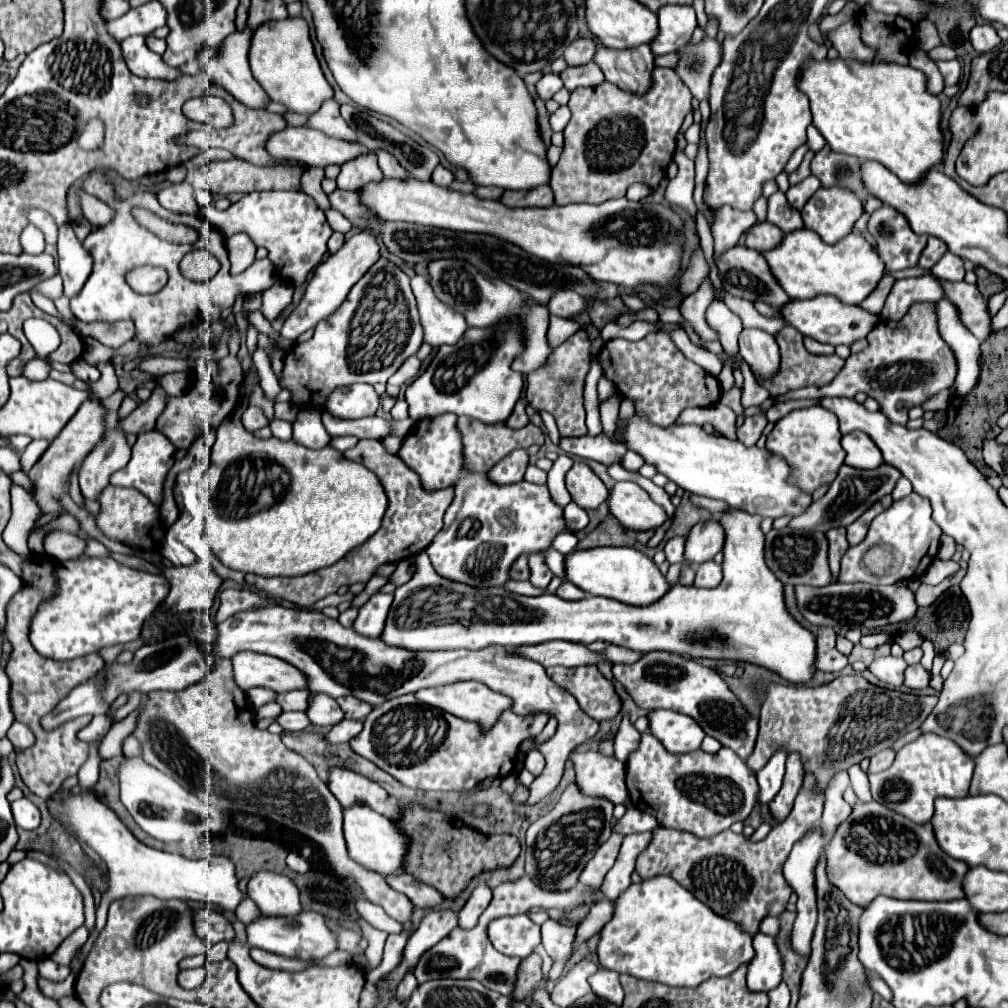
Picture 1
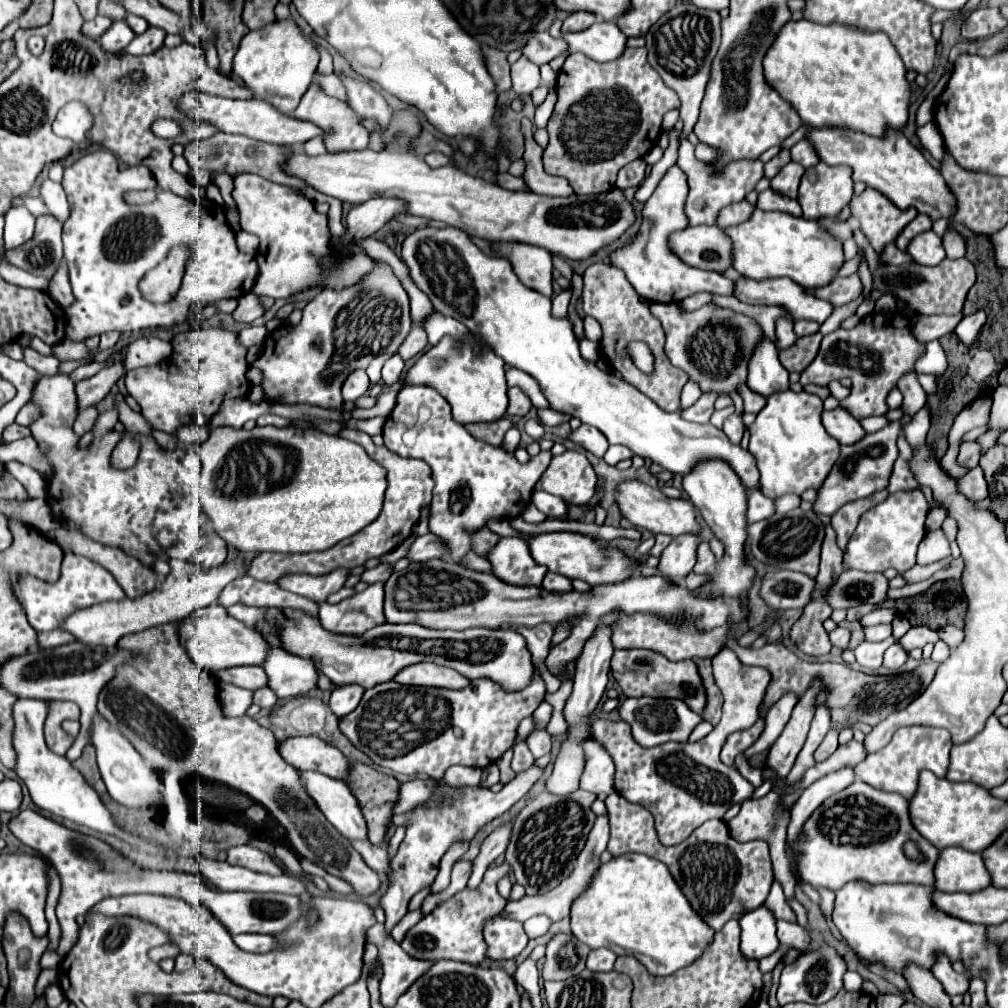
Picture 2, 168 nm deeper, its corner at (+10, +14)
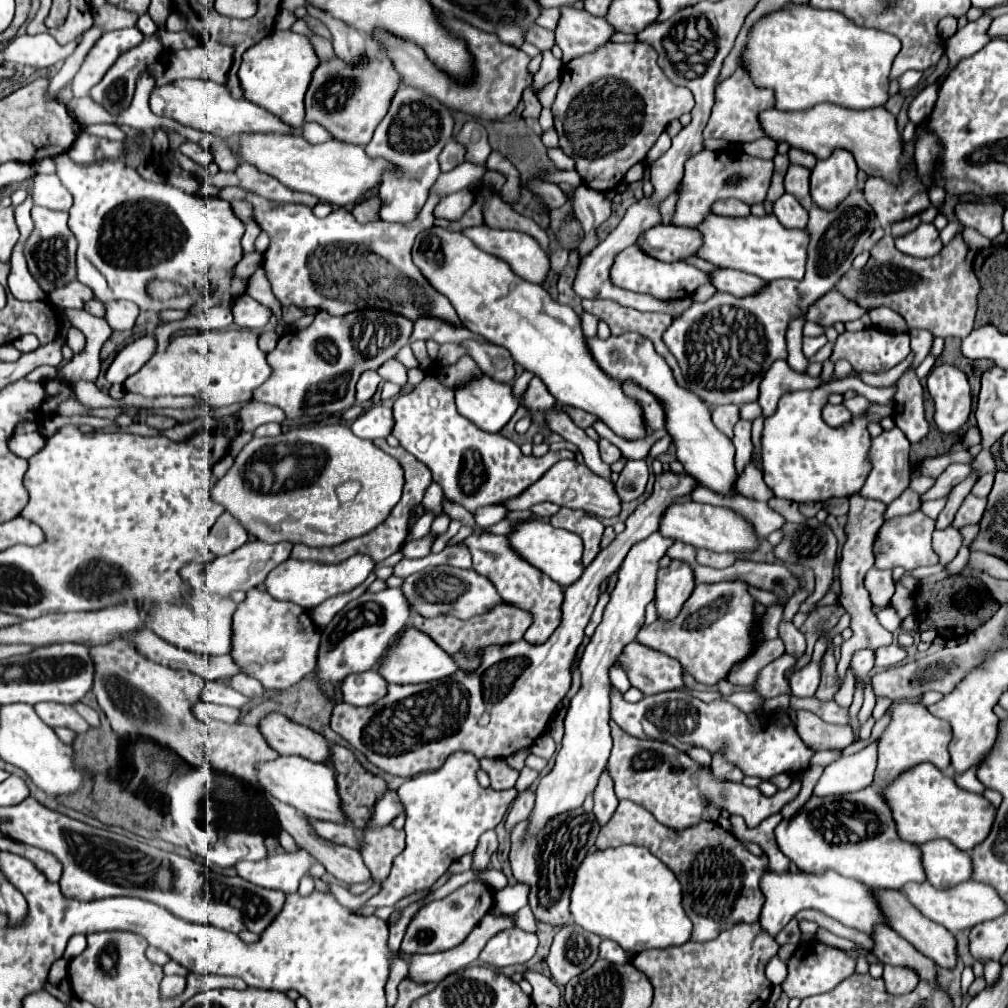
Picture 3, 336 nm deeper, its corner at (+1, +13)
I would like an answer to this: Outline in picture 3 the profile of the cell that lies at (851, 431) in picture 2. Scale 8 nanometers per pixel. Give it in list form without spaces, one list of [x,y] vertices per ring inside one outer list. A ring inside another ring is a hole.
[[[827,403],[823,407],[823,419],[825,419],[827,425],[839,427],[839,425],[845,425],[847,421],[851,421],[851,413],[843,405],[831,405],[831,403]]]

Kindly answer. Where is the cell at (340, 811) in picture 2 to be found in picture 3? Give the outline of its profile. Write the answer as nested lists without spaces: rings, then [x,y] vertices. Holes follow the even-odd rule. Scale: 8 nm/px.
[[[279,755],[273,761],[265,761],[257,765],[257,781],[271,797],[299,809],[301,813],[309,817],[335,821],[335,823],[347,823],[339,807],[339,795],[335,789],[335,771],[329,765],[313,763],[297,755]]]

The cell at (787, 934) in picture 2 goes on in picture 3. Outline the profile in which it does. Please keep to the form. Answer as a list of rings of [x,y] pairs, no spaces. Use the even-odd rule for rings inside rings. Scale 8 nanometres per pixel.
[[[885,965],[883,979],[885,979],[887,991],[893,993],[893,995],[909,993],[919,983],[917,971],[909,969],[909,967],[893,967],[893,965]]]

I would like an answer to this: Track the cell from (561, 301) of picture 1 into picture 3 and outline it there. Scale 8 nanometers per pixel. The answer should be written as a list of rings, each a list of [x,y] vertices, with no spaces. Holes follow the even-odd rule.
[[[487,225],[469,227],[463,231],[481,251],[509,263],[509,267],[531,283],[543,283],[551,263],[549,255],[533,241],[533,237],[519,231],[501,231]]]

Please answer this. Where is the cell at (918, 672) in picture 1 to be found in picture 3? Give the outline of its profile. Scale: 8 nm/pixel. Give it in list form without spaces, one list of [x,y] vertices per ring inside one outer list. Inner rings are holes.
[[[891,643],[887,647],[875,649],[875,667],[891,667],[905,659],[905,649],[901,649],[897,643]]]

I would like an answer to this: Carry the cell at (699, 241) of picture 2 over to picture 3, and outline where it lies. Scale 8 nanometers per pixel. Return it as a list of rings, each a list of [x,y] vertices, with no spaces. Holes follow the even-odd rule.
[[[655,225],[639,235],[635,245],[641,247],[643,253],[651,255],[657,261],[673,263],[683,257],[691,257],[699,247],[699,233],[689,227],[675,225]]]

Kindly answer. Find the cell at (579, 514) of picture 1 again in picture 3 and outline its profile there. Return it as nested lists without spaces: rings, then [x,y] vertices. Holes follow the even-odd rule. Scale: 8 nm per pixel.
[[[541,503],[541,505],[533,505],[531,507],[531,513],[535,515],[535,517],[551,517],[551,515],[555,515],[559,511],[559,505],[555,505],[555,503]]]

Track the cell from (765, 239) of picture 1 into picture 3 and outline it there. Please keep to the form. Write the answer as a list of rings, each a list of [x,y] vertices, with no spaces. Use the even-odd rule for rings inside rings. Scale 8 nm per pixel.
[[[723,199],[723,201],[715,201],[711,205],[711,211],[725,217],[743,217],[743,215],[749,215],[749,205],[737,199]]]

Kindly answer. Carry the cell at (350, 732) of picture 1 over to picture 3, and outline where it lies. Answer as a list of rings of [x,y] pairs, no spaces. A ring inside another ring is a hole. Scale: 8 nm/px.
[[[375,669],[357,675],[353,673],[351,677],[347,677],[347,681],[343,681],[341,693],[343,701],[349,705],[373,705],[387,695],[387,681]]]

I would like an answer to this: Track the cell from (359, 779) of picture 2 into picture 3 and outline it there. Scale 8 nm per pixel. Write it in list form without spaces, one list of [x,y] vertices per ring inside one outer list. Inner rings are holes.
[[[329,745],[329,749],[337,793],[343,807],[341,811],[345,819],[353,823],[353,827],[363,829],[363,825],[367,825],[367,817],[371,817],[371,805],[375,805],[375,797],[387,789],[385,781],[365,771],[349,749],[341,745]]]

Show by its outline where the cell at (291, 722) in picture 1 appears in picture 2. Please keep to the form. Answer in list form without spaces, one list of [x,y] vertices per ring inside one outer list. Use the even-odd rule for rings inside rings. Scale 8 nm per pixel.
[[[262,688],[254,692],[254,704],[258,704],[262,710],[272,710],[278,704],[278,696],[270,688]]]

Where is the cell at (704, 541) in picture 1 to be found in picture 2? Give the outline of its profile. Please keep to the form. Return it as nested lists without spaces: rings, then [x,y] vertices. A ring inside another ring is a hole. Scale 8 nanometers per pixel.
[[[696,534],[676,536],[660,556],[660,564],[658,564],[660,574],[664,574],[672,582],[682,582],[682,578],[688,572],[692,572],[698,544],[700,538]]]

